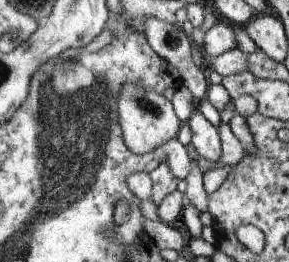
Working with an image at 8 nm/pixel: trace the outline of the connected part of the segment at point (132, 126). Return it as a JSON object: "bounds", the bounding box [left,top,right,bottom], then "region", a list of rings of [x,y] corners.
{"bounds":[119,83,183,154],"region":[[[127,83],[123,87],[119,99],[120,121],[124,132],[124,141],[131,152],[135,154],[151,154],[159,146],[167,144],[171,138],[175,138],[181,130],[183,121],[175,114],[175,107],[165,96],[158,92],[149,91],[145,87],[133,83]]]}

